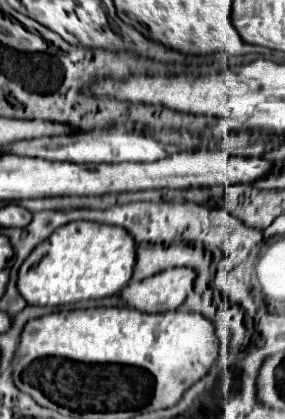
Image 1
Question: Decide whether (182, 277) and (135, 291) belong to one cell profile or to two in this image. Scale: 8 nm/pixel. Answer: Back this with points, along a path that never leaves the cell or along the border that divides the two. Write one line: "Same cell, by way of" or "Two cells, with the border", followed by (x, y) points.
Same cell, by way of (158, 279)

